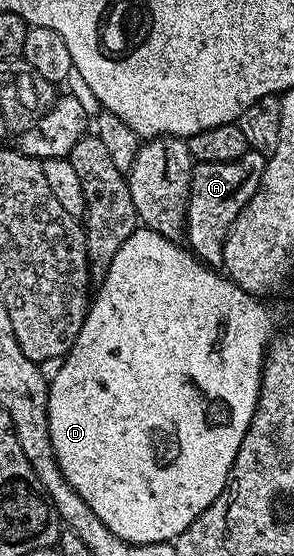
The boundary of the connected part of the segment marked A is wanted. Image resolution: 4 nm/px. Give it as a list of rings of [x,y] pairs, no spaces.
[[[248,148],[247,153],[241,155],[241,159],[233,159],[233,163],[201,161],[192,168],[185,241],[191,252],[204,265],[222,266],[225,239],[231,234],[233,223],[237,215],[241,215],[245,203],[253,199],[261,183],[261,175],[265,175],[267,158],[268,154],[258,153],[255,149]]]

